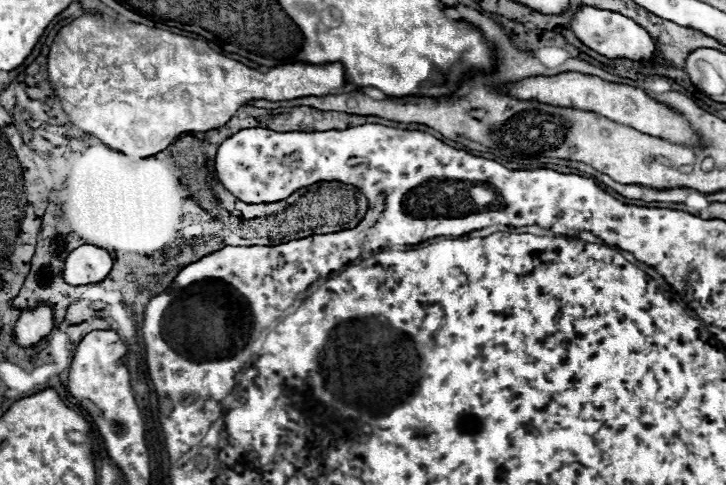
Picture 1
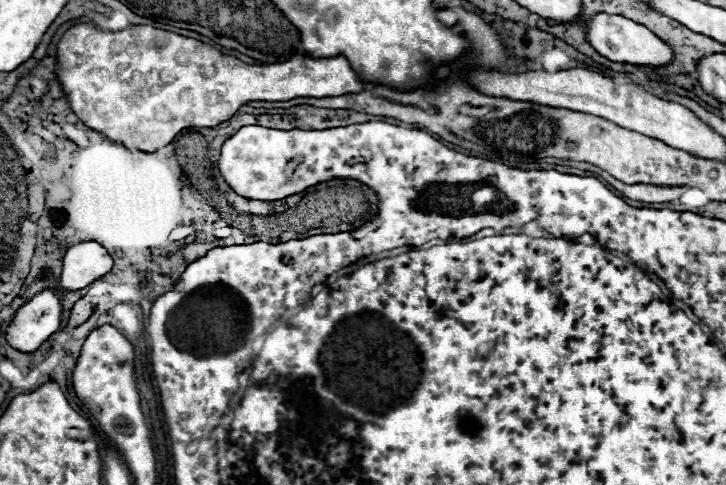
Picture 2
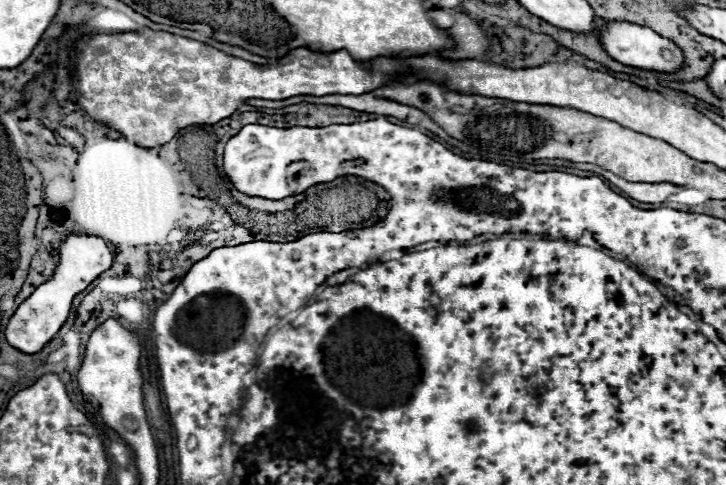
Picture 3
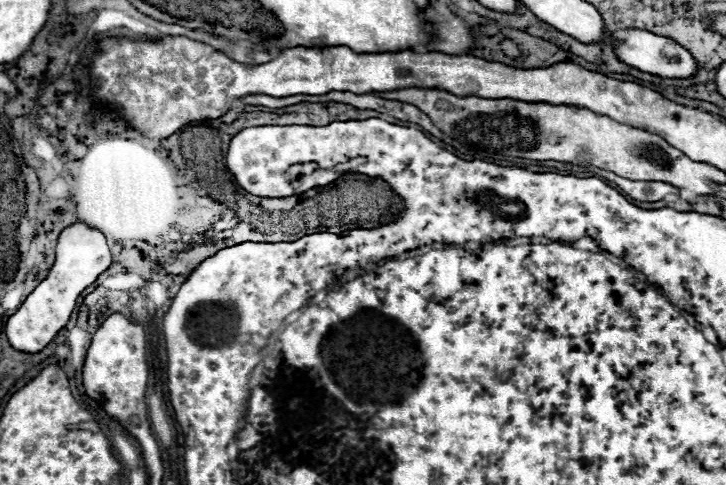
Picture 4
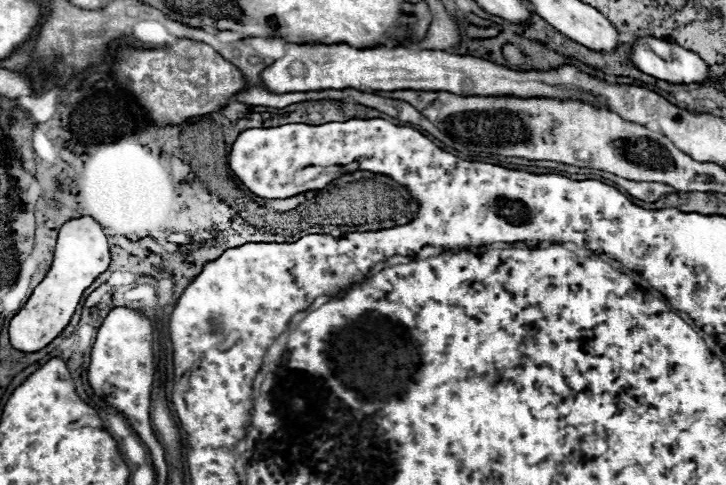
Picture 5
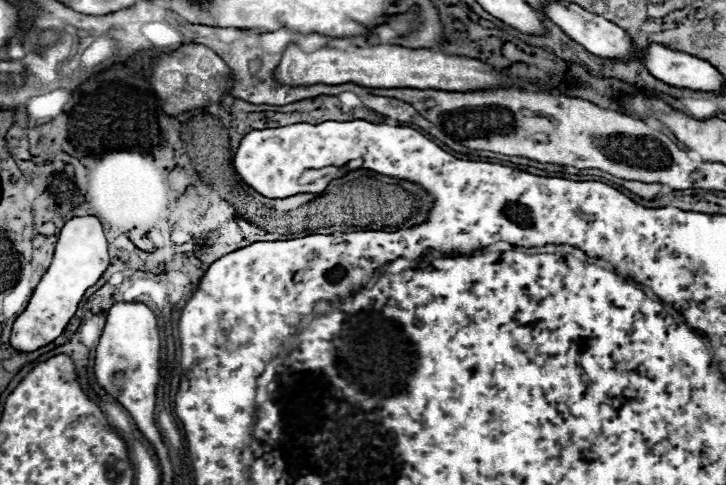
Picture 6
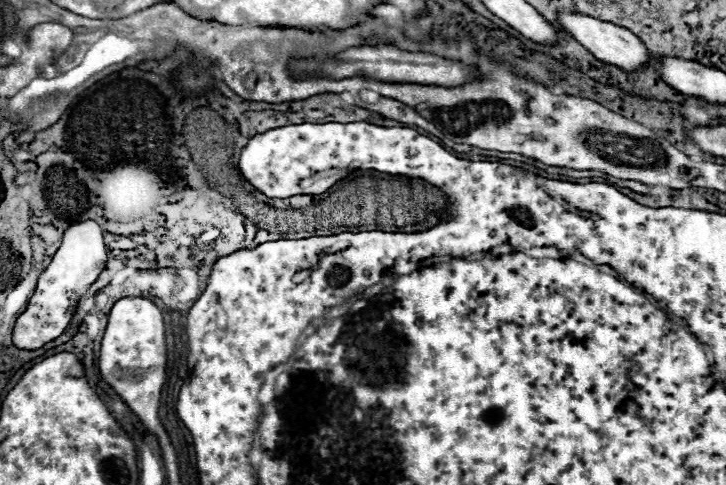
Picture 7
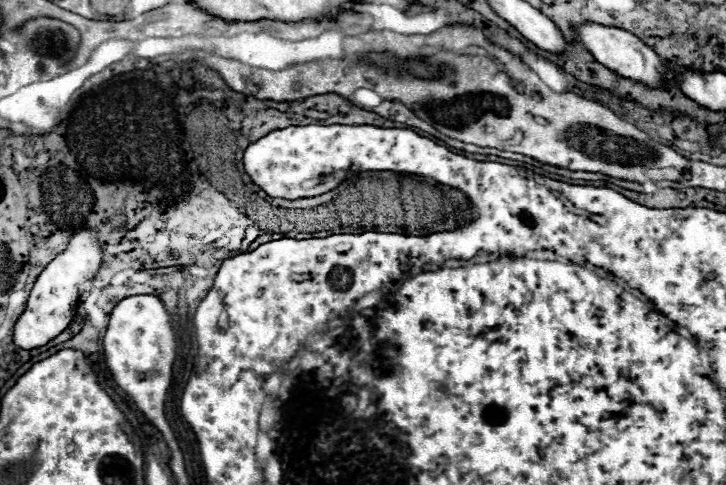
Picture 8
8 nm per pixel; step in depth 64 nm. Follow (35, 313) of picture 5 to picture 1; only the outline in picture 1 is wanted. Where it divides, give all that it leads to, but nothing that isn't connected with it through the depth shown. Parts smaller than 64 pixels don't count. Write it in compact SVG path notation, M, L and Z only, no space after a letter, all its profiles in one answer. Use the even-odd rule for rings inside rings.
M82 244L66 256L64 280L70 286L86 286L100 282L112 270L112 258L104 248ZM38 304L30 310L20 312L14 326L14 342L22 348L32 348L54 328L54 310L48 304Z

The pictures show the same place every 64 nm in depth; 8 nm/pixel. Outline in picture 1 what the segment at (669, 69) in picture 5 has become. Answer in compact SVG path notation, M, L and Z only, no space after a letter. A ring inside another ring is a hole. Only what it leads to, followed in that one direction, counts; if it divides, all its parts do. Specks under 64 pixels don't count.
M580 6L576 12L572 12L572 30L576 36L592 50L606 58L628 58L628 60L656 60L658 56L658 46L656 40L634 20L618 14L618 12L608 12L608 10L598 10L590 6Z

